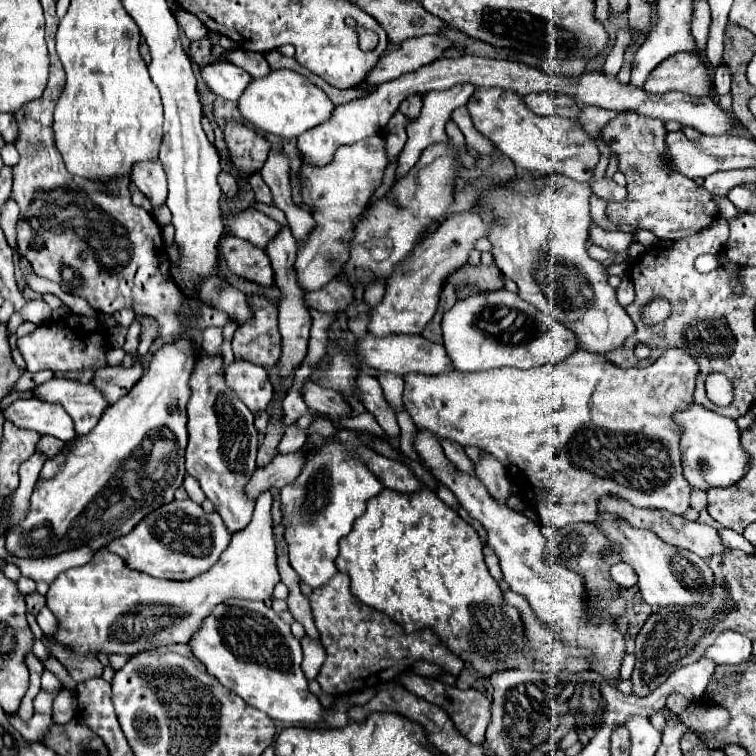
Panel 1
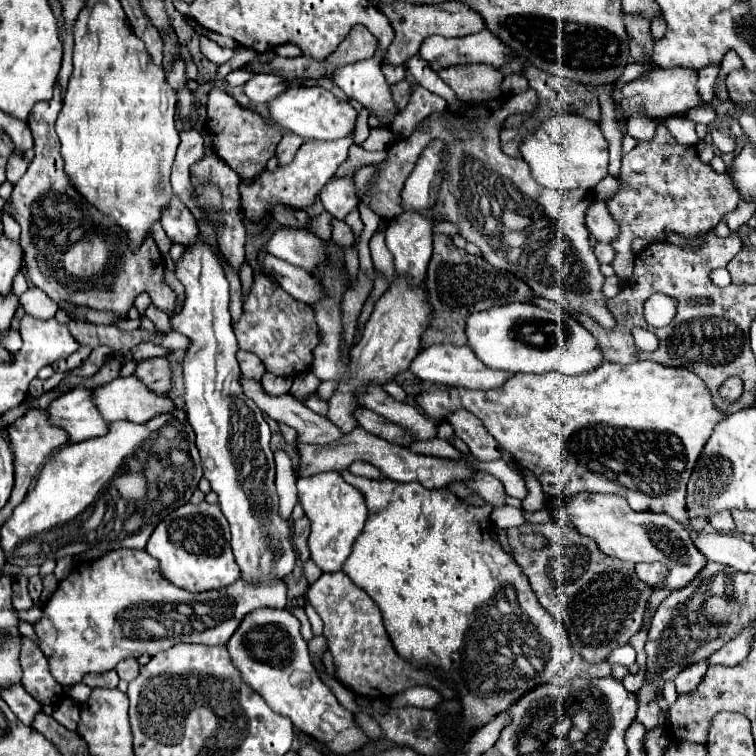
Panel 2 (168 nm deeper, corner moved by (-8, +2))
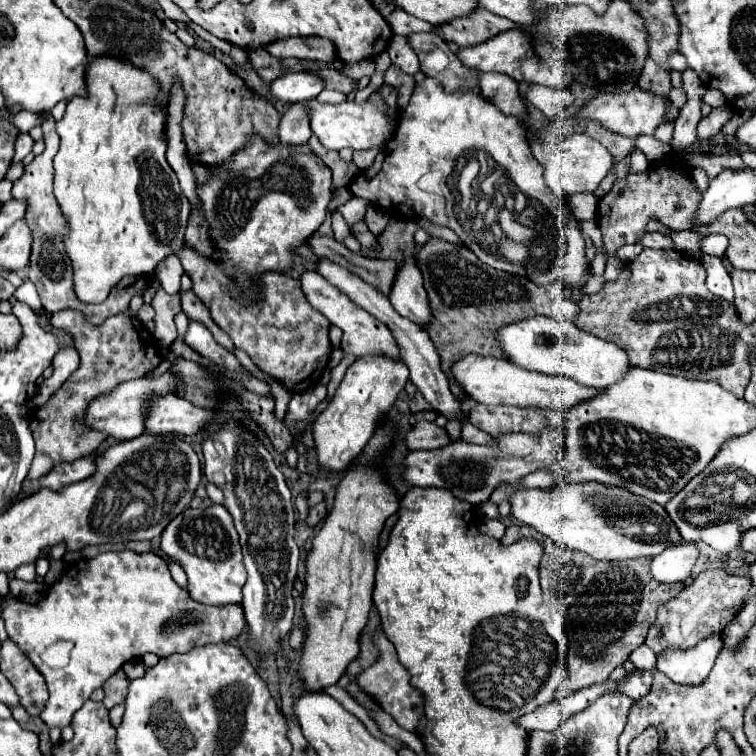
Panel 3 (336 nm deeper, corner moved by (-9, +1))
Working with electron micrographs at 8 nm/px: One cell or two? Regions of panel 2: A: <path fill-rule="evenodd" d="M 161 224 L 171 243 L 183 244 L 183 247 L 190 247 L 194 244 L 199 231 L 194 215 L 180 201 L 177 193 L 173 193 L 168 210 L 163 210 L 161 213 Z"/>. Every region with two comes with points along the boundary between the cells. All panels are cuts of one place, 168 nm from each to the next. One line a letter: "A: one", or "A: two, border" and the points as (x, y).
A: one

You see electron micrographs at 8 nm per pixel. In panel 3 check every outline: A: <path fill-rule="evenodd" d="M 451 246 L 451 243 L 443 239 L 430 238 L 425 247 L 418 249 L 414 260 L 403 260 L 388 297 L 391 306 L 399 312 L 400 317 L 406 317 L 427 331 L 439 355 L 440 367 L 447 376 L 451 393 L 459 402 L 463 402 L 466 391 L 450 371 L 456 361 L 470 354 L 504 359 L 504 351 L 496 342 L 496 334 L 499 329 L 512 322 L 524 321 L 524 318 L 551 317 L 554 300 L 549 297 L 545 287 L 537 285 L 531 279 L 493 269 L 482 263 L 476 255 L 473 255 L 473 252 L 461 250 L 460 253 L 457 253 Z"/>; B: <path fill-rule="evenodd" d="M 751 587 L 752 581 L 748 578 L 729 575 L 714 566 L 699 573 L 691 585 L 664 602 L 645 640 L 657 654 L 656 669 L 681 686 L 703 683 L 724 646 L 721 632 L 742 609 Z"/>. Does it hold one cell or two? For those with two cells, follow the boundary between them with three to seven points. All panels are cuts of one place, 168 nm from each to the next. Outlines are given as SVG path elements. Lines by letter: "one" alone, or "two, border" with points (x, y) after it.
A: two, border (414, 260), (422, 277), (423, 288), (426, 292), (431, 312), (431, 320), (426, 330)
B: two, border (720, 633), (715, 632), (707, 635), (690, 647), (668, 646), (657, 655)

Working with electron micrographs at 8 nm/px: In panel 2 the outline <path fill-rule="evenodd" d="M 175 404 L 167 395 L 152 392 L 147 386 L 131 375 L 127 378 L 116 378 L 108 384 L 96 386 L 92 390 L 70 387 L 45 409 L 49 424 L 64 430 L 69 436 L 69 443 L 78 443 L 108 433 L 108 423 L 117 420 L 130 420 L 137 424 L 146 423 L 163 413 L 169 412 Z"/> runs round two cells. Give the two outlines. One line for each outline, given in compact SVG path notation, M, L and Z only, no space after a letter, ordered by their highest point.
M131 375L127 378L116 378L108 384L96 386L91 390L91 402L98 409L98 413L107 420L115 422L117 420L130 420L137 424L146 423L163 413L169 412L175 404L167 395L160 395L152 392L147 386Z
M83 386L70 387L67 392L54 397L54 401L49 402L44 413L48 417L49 424L57 426L68 434L69 443L82 442L108 433L107 420L104 420L101 414L98 413L96 406L91 402L91 390Z

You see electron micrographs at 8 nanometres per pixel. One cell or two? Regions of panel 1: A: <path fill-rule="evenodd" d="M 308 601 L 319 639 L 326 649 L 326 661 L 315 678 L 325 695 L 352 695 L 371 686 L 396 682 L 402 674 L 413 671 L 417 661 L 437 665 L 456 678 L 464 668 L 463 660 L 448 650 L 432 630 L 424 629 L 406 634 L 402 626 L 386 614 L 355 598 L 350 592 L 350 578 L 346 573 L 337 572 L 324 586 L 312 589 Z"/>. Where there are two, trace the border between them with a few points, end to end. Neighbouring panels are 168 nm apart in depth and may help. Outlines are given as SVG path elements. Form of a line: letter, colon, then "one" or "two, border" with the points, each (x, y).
A: one

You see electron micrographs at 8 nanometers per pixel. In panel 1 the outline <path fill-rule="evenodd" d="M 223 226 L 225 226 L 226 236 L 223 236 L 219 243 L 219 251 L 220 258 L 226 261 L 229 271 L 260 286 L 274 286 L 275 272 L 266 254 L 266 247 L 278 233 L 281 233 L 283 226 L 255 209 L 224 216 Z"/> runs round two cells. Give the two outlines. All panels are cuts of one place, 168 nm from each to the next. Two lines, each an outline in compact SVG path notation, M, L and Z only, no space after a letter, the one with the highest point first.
M255 209L241 211L223 217L226 234L250 242L256 248L266 251L269 242L281 233L283 226Z
M231 234L222 237L219 251L231 273L260 286L275 285L275 272L266 251Z

